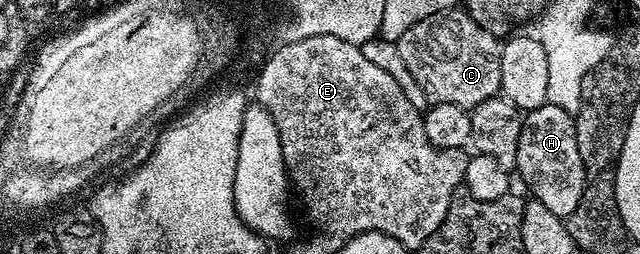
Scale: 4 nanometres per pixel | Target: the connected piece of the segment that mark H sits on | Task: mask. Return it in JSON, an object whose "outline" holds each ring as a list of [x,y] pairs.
{"outline":[[[546,103],[522,117],[519,143],[516,150],[515,172],[518,172],[524,184],[529,188],[529,194],[539,200],[551,214],[561,219],[568,219],[578,208],[579,199],[585,195],[585,171],[583,160],[579,155],[578,139],[575,138],[576,119],[572,113],[562,107]]]}

